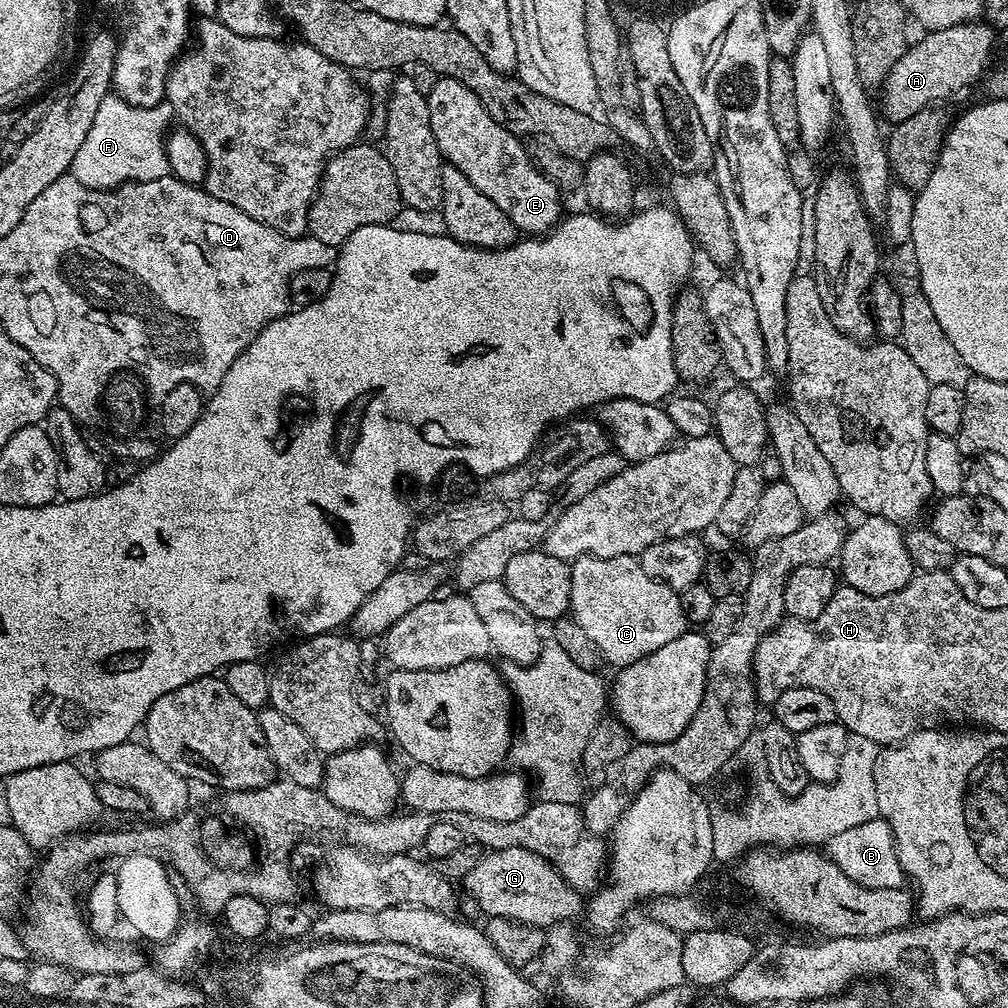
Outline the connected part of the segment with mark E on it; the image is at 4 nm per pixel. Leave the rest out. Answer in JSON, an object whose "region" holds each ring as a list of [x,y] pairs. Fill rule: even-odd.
{"region":[[[439,77],[434,86],[426,93],[428,105],[430,106],[430,130],[434,130],[434,138],[438,142],[438,150],[441,157],[447,163],[453,164],[498,210],[502,210],[514,222],[514,226],[524,234],[547,234],[560,223],[562,211],[560,212],[560,197],[562,191],[559,186],[547,176],[546,173],[537,168],[535,161],[529,156],[525,141],[515,136],[510,130],[506,130],[490,114],[486,114],[486,106],[478,102],[474,90],[466,90],[462,82],[454,82],[454,78]]]}

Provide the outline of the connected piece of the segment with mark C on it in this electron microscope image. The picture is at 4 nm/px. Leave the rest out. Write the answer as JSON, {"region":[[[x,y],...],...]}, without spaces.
{"region":[[[580,556],[571,561],[571,565],[570,615],[582,630],[586,630],[609,665],[625,668],[689,631],[680,593],[650,578],[650,574],[642,570],[637,557]]]}

